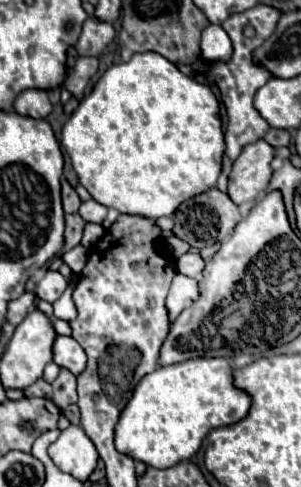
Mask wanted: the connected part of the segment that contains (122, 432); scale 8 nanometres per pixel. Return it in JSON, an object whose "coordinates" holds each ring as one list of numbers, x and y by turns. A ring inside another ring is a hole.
{"coordinates":[[192,358,156,368,138,382,116,426,116,448,154,468,172,468,194,456,206,434,246,418,250,394,234,386,234,368,226,358]]}

